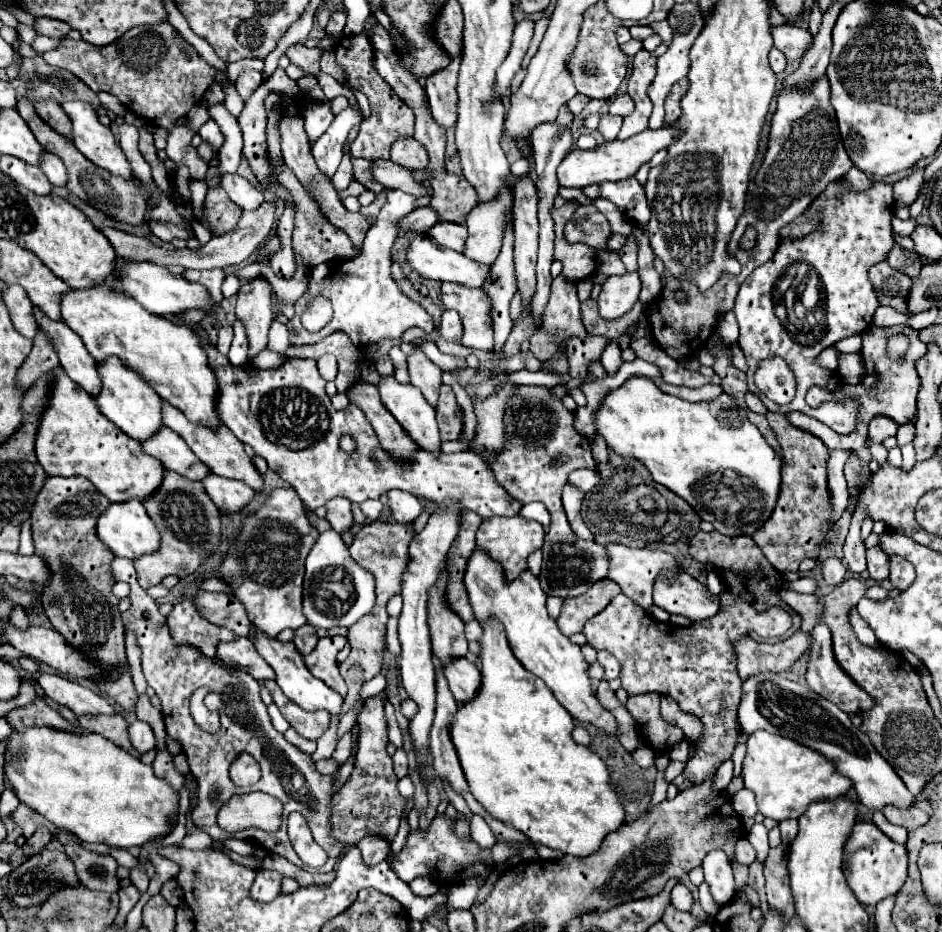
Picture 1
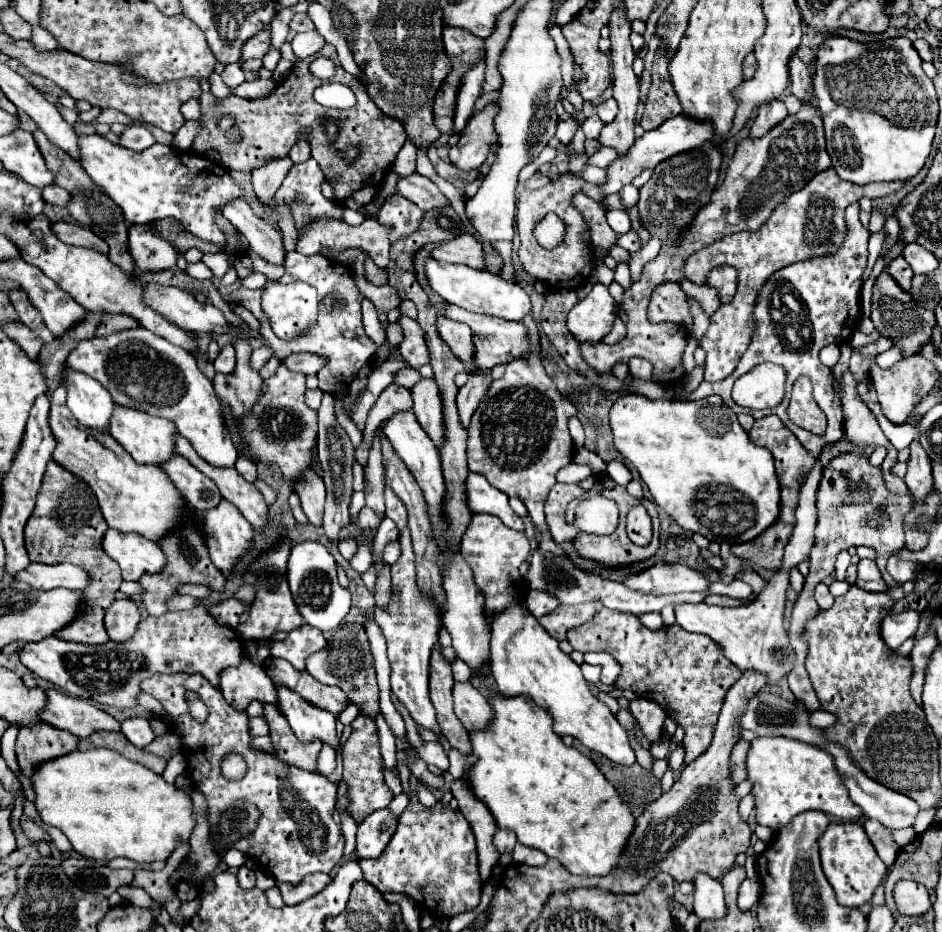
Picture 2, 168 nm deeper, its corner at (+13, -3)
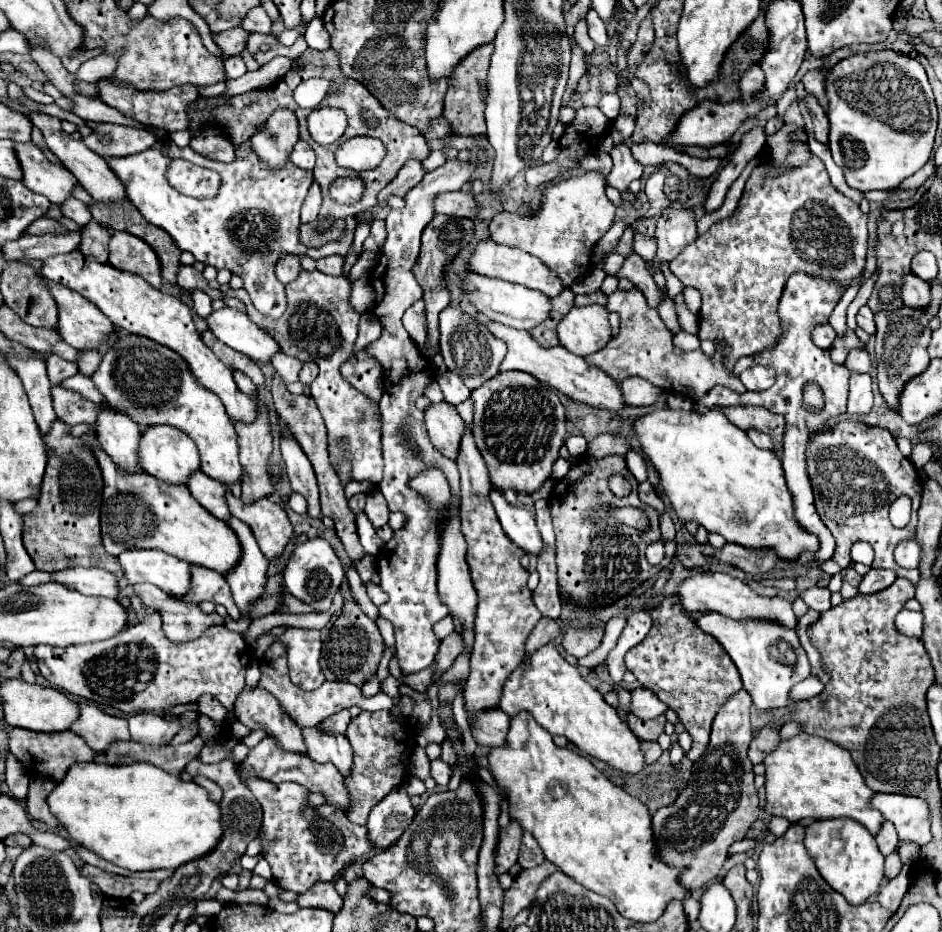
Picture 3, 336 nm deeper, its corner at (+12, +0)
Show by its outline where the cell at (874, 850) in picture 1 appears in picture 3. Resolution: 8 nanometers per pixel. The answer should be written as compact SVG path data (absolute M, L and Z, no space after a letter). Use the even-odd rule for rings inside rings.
M814 820L806 826L804 846L812 856L820 876L852 906L858 906L878 894L884 878L884 856L880 854L874 836L856 820Z

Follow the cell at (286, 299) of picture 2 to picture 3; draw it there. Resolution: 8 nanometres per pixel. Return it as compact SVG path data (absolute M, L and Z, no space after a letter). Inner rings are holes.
M166 138L158 140L146 152L126 158L112 158L108 160L108 164L126 186L130 202L142 212L148 222L166 230L174 244L180 250L192 252L198 262L214 266L218 270L226 268L232 274L240 276L254 308L270 318L280 318L286 308L285 286L276 280L274 274L274 266L282 256L304 254L312 260L320 260L336 254L344 258L354 240L356 220L348 218L348 228L340 242L324 244L322 248L306 248L304 244L300 244L300 206L314 180L312 172L296 168L290 162L280 168L268 170L268 166L258 158L254 148L250 148L248 156L238 158L232 164L220 164L192 152L189 146L180 148ZM174 158L183 158L198 166L216 170L222 176L218 196L212 200L194 200L190 196L178 196L178 192L170 188L164 176L168 162Z

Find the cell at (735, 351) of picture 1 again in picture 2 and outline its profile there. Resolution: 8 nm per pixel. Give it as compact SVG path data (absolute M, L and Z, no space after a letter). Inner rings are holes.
M827 169L819 175L815 175L801 191L793 193L789 199L779 203L779 207L773 211L773 215L767 219L767 223L757 233L741 231L741 233L723 237L723 239L715 241L713 245L691 255L685 265L685 277L697 285L705 283L707 273L713 267L731 265L739 271L739 285L737 285L735 297L731 299L729 305L721 305L711 315L711 325L701 341L701 347L707 353L705 381L709 381L709 383L723 381L737 367L739 357L747 349L749 339L753 335L751 311L753 311L753 303L757 299L757 291L767 281L767 277L771 277L777 269L781 269L789 263L811 259L811 257L821 257L821 255L837 251L837 247L843 243L843 237L845 237L845 233L843 233L845 231L845 219L843 219L845 207L859 201L861 197L875 199L875 197L889 195L893 191L899 191L901 185L903 185L903 181L869 183L869 185L861 187L861 185L845 183L843 179L839 179L839 175L833 169Z

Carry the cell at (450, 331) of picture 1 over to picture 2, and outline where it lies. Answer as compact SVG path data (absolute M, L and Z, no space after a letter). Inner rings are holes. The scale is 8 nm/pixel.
M443 315L437 317L437 331L441 335L441 339L451 347L451 351L469 365L469 371L477 369L477 365L473 363L473 343L471 343L471 331L465 323L459 321L451 321Z

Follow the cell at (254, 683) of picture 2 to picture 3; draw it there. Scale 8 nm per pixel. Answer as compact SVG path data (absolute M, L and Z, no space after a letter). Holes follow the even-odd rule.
M258 686L250 692L242 690L234 704L234 710L238 714L238 720L250 730L266 730L266 734L276 740L278 748L298 752L302 756L308 754L300 728L282 712L278 700L274 700L270 692L264 692Z

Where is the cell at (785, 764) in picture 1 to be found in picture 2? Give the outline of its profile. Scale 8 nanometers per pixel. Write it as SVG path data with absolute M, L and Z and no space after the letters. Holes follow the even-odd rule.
M757 737L751 741L745 767L747 779L753 783L751 795L755 797L759 825L779 831L795 815L811 809L831 813L843 821L861 817L861 809L851 803L849 793L835 769L833 757L823 749L787 737Z

